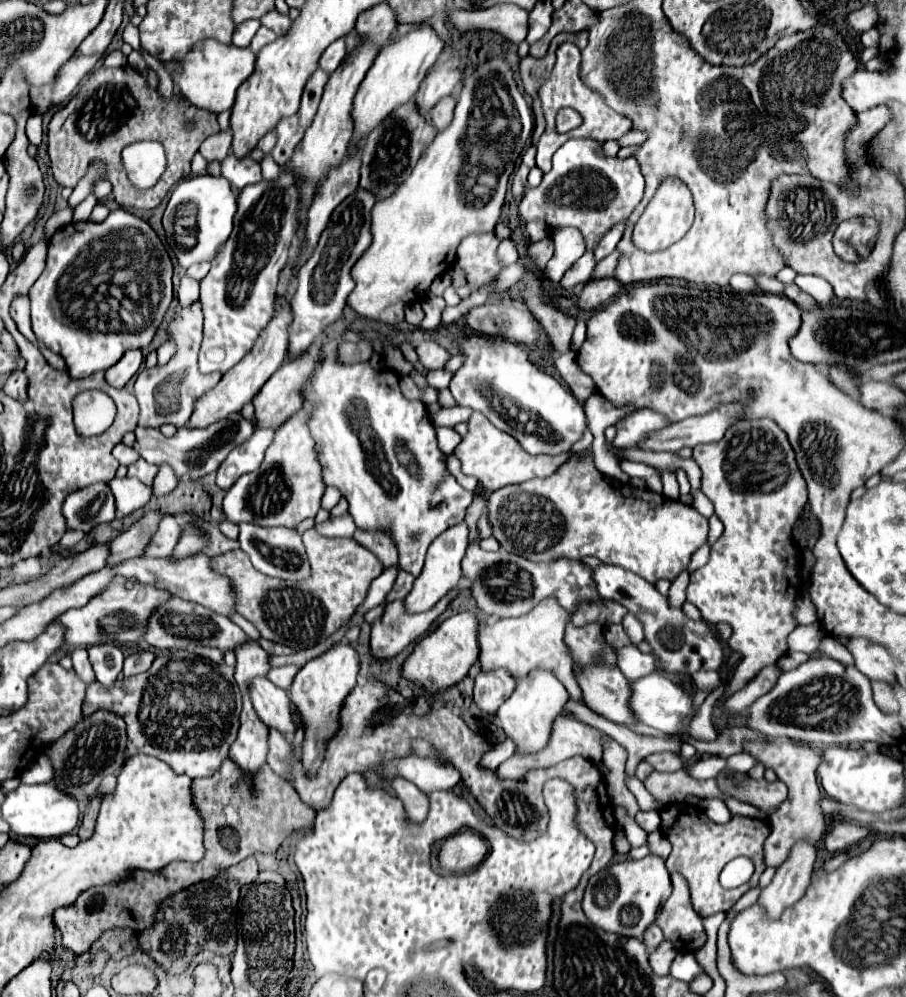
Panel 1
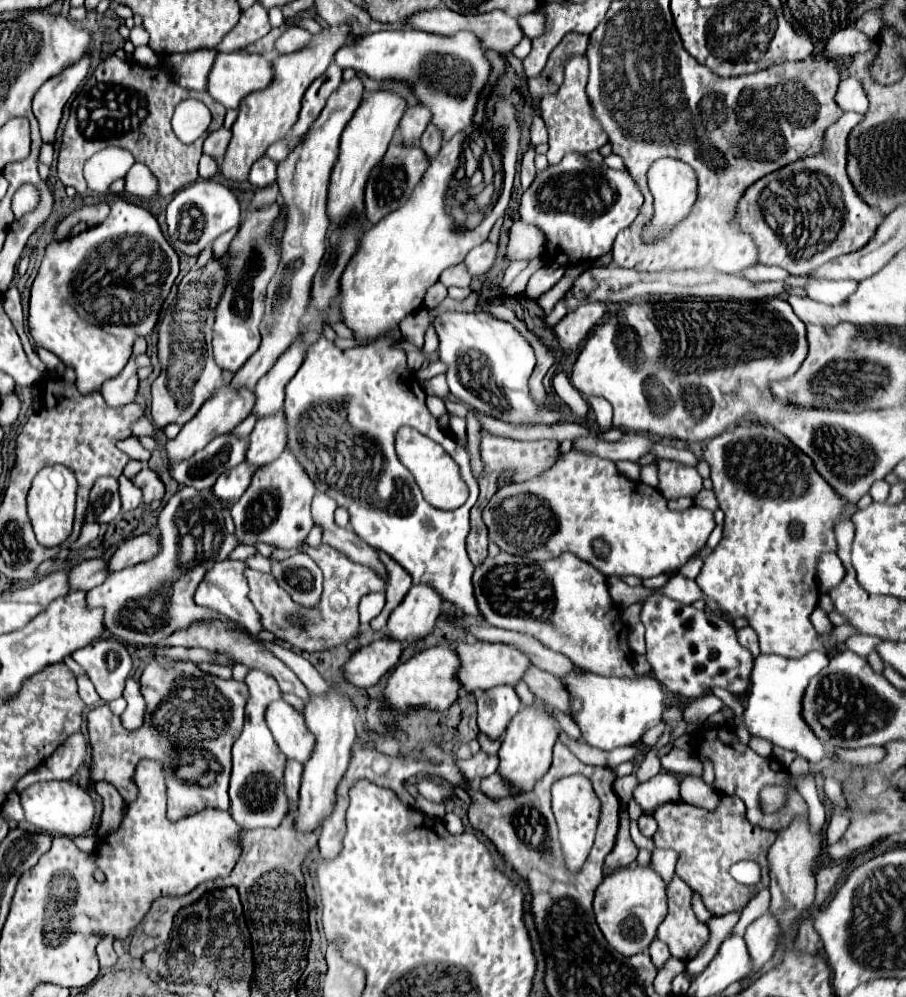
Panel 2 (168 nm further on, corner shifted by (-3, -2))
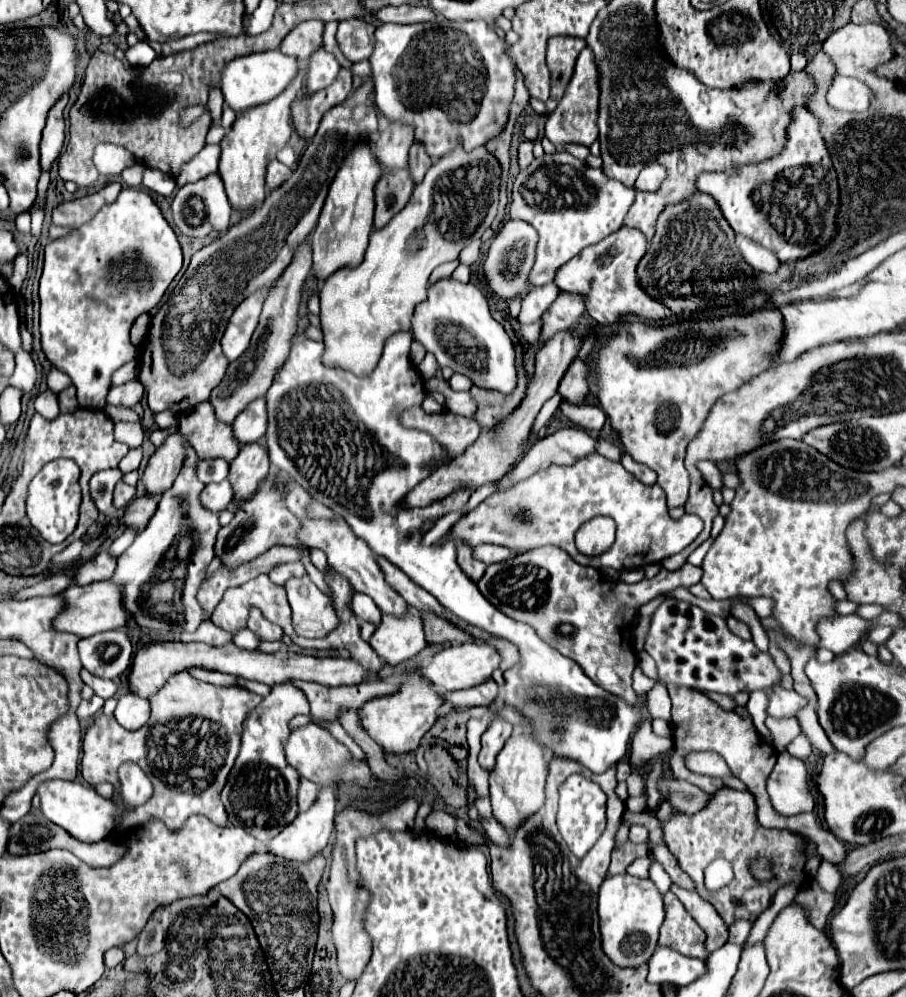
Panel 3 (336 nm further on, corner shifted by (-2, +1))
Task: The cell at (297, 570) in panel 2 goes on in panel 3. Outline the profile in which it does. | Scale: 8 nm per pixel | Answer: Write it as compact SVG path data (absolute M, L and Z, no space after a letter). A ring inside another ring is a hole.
M309 576L291 578L285 584L293 610L293 628L303 638L323 638L339 626L337 612L327 596L311 584Z

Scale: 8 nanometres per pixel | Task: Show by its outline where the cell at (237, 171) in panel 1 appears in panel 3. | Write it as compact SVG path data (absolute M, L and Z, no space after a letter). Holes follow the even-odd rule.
M271 160L269 168L267 168L267 190L273 192L277 188L283 186L283 182L291 176L291 168L281 164L279 160Z

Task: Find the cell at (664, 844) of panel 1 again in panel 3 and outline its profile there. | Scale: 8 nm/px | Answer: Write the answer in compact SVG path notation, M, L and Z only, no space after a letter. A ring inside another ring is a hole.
M671 886L671 892L675 892L679 896L683 906L687 908L687 912L691 912L691 916L697 920L697 924L705 930L707 950L715 952L717 948L721 948L727 942L727 926L717 916L715 908L711 908L709 902L703 902L703 898L697 896L695 892L687 892L677 886Z

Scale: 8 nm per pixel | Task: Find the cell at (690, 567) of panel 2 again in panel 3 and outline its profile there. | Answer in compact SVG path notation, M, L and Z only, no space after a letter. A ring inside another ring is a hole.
M541 546L487 566L477 586L495 608L513 620L533 626L541 640L557 648L563 656L575 660L597 686L623 698L627 704L637 704L637 696L631 688L631 674L637 666L631 646L633 614L659 594L679 586L691 588L701 576L701 566L685 564L675 572L661 568L657 576L643 578L637 584L627 584L623 580L601 582L601 574L595 568L577 564L561 548ZM561 624L571 624L571 634L563 634Z

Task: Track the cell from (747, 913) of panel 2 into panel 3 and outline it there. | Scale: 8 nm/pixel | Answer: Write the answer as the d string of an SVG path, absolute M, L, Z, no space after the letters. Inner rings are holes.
M739 920L733 926L729 926L729 942L735 942L741 946L749 936L751 926L753 926L753 922L749 922L749 920Z

